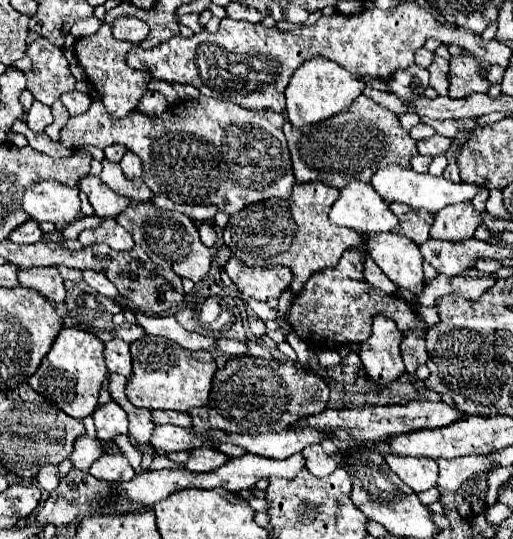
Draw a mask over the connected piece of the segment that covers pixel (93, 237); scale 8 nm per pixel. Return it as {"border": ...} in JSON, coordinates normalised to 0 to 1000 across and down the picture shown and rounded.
{"border":[[[218,401],[214,404],[203,404],[203,412],[191,423],[156,430],[152,445],[160,449],[160,456],[211,453],[218,464],[230,464],[230,468],[253,464],[261,456],[257,438],[250,438],[250,430]]]}

